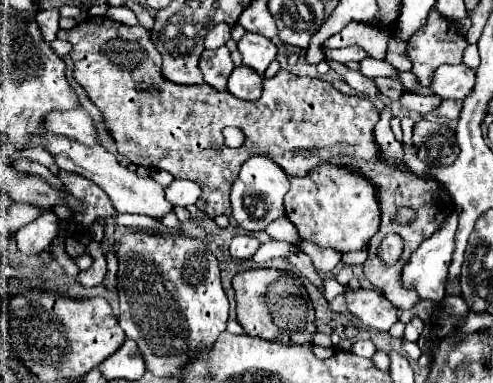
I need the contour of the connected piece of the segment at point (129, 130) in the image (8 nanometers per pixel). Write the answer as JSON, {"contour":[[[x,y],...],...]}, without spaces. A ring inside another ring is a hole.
{"contour":[[[88,17],[68,31],[60,29],[58,39],[72,43],[74,49],[70,57],[74,61],[74,79],[102,111],[106,125],[118,143],[118,151],[134,165],[164,169],[176,179],[190,179],[202,185],[202,195],[196,201],[196,207],[212,219],[218,215],[230,215],[232,183],[236,181],[242,163],[254,155],[268,155],[288,175],[296,177],[306,175],[322,163],[360,167],[360,171],[376,187],[380,187],[382,201],[382,223],[368,243],[370,257],[364,263],[364,275],[386,295],[388,301],[392,301],[394,307],[402,311],[412,309],[420,301],[414,289],[404,287],[402,267],[408,263],[418,245],[442,225],[442,221],[436,219],[442,215],[442,219],[446,219],[454,205],[450,203],[442,183],[414,173],[394,171],[394,167],[378,159],[378,147],[374,147],[372,139],[378,109],[370,99],[342,95],[322,79],[296,77],[294,73],[282,69],[272,79],[264,79],[260,101],[242,101],[228,91],[214,91],[214,87],[206,87],[206,83],[178,85],[162,77],[162,55],[156,51],[146,27],[128,27],[108,17]],[[138,83],[158,85],[162,95],[152,97],[148,89],[138,91]],[[226,125],[234,125],[244,131],[246,139],[240,149],[224,145],[222,129]],[[400,207],[410,207],[416,213],[408,227],[394,221]],[[386,233],[398,233],[404,239],[404,253],[392,267],[384,265],[376,255],[376,249]]]}

